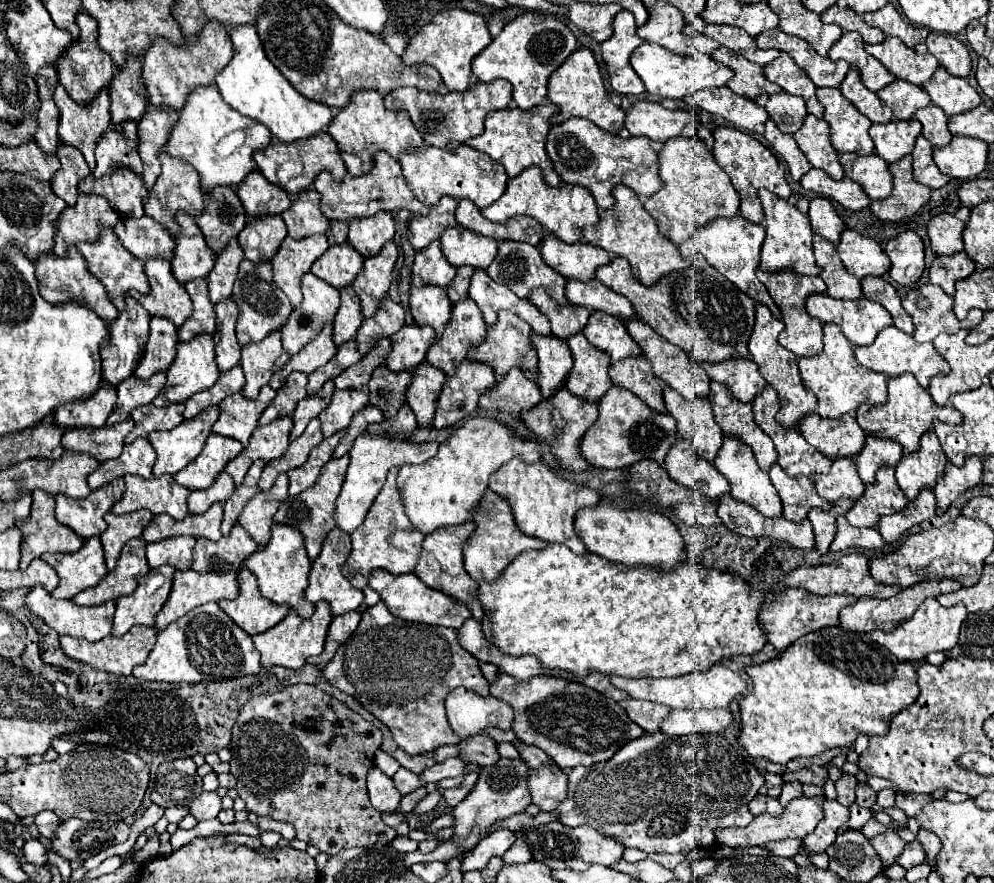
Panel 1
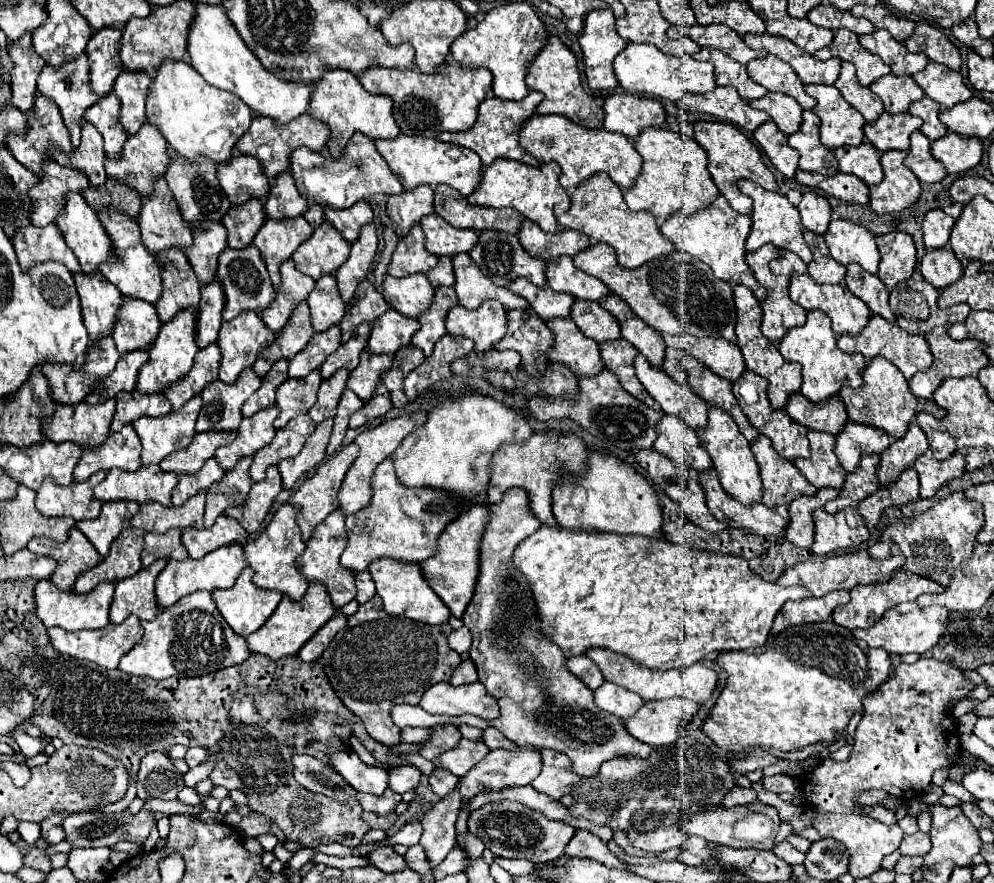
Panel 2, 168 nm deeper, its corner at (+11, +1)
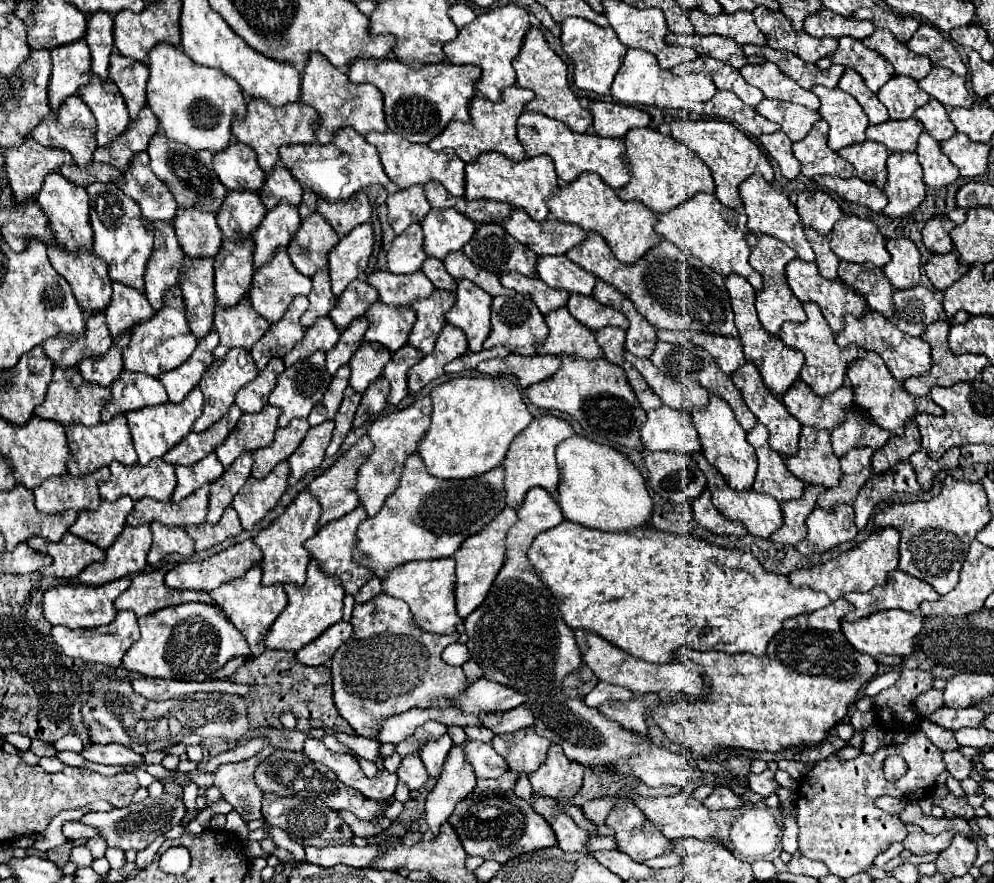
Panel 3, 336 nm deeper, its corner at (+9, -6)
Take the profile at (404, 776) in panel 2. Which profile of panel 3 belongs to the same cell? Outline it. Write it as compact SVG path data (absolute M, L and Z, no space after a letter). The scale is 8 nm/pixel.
M418 754L404 756L396 774L398 774L400 782L404 782L410 790L422 788L424 782L428 780L428 772L426 772L426 768L424 768L424 764L422 764Z

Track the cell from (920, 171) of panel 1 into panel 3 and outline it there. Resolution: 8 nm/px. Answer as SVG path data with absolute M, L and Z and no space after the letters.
M926 132L920 134L916 154L924 170L926 184L940 188L940 186L952 184L958 178L958 168L948 160L948 156L944 156L944 152L940 150L940 144Z

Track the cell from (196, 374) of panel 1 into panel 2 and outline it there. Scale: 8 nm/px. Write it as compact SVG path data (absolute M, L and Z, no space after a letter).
M186 309L186 311L178 313L178 317L174 317L174 321L162 325L158 339L154 343L154 349L150 349L150 361L138 373L136 391L142 395L164 393L168 387L172 387L174 383L178 383L182 377L188 375L198 351L200 349L196 345L196 315L192 309Z

